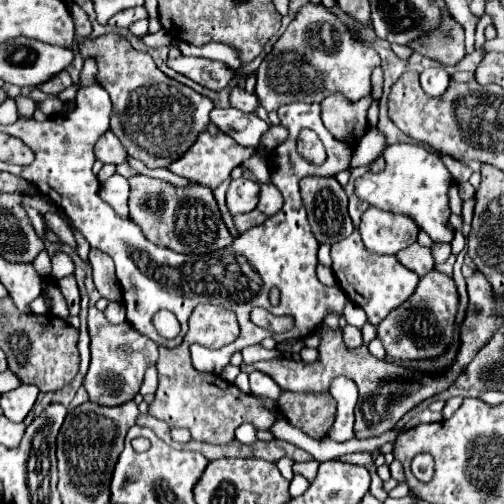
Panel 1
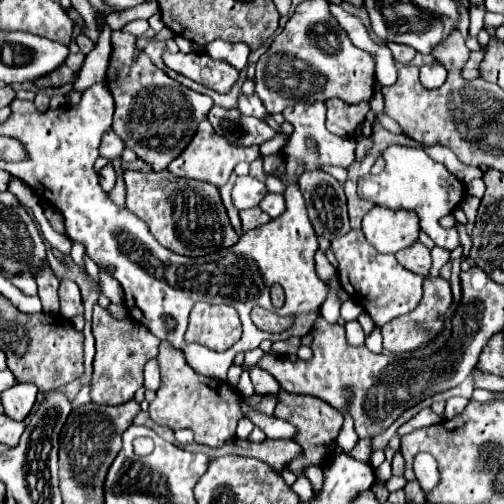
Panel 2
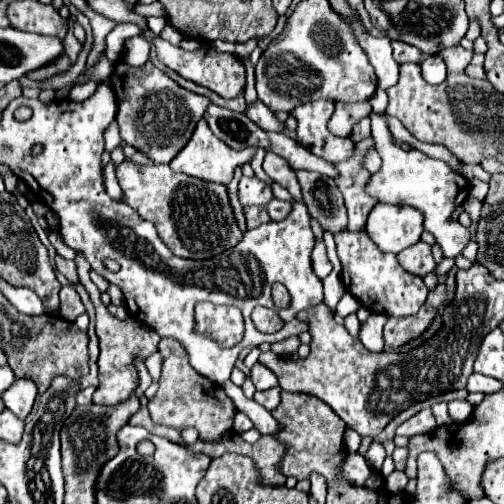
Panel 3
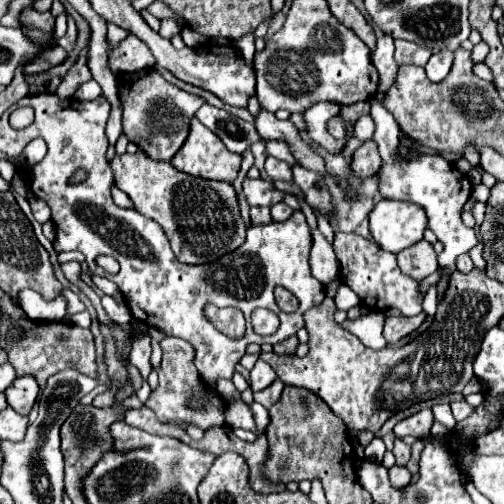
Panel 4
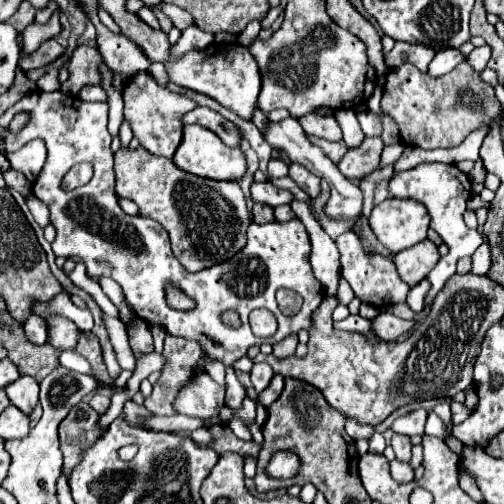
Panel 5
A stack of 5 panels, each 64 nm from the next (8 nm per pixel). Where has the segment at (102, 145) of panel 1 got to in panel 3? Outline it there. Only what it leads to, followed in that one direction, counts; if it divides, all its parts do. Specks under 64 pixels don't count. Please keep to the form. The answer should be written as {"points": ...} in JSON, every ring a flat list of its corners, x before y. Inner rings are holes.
{"points":[[112,122,110,126,108,126,108,130,104,132,104,140,106,140,106,144,104,144,104,148,118,148,120,144,122,144,122,140,120,140,120,134,118,134,118,128,116,128,116,122]]}

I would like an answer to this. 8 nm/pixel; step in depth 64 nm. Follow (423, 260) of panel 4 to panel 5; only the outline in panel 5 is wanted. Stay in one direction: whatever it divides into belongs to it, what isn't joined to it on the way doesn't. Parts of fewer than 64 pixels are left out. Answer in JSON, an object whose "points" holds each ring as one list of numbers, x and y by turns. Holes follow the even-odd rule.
{"points":[[422,240,416,246,398,252,394,256,394,262,404,282,408,282,410,286,416,286,436,266,438,258,440,258,438,248,430,240]]}

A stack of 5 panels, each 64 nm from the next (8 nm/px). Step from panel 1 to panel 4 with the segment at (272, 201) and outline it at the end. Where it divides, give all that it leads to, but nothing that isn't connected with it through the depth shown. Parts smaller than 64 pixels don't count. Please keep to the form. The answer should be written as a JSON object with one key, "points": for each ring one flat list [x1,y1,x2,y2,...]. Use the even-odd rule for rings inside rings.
{"points":[[278,202,278,204,274,204,272,208,270,208,270,212,272,212,272,220,274,222,284,222,284,220,288,220,290,216,292,216,292,208,290,206,286,206,284,202]]}

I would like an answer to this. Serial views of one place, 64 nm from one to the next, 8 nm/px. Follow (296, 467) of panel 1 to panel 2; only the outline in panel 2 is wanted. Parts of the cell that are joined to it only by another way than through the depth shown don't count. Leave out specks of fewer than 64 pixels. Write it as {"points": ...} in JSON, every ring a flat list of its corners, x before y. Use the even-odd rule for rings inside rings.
{"points":[[319,466,304,468,304,476,309,479,314,490,320,490,320,488,322,488,323,474]]}

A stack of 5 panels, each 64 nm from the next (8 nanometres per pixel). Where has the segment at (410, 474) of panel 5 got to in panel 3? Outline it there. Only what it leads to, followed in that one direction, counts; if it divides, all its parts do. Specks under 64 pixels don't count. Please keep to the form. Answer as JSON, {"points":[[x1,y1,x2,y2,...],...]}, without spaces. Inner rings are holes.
{"points":[[394,470,394,472,386,478,386,490,388,490,390,494,402,492,402,490,406,488,406,484,408,484,406,474,404,474,404,472,398,472,398,470]]}

